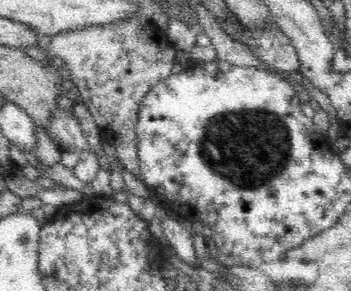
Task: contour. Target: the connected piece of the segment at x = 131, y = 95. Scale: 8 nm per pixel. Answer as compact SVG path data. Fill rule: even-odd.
M143 16L67 31L52 36L48 45L48 53L53 57L59 57L68 66L69 78L75 83L77 90L79 89L81 103L89 109L97 123L101 139L115 147L118 161L122 163L124 169L142 181L144 177L139 166L136 136L140 107L147 92L172 75L173 63L176 62L175 50L176 48L167 42L165 30L151 24Z

